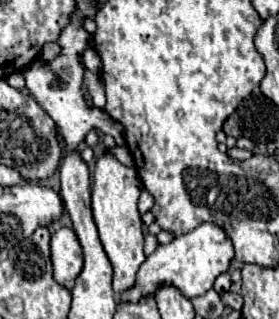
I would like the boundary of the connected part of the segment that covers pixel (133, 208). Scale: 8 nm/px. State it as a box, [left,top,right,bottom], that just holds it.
[92,151,146,293]

